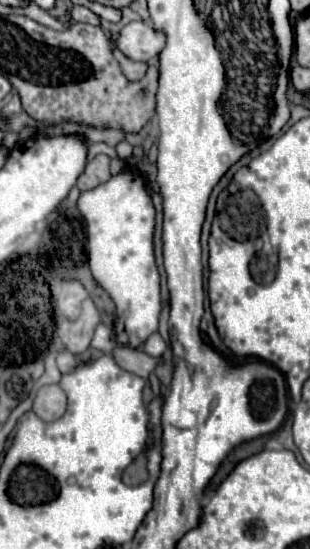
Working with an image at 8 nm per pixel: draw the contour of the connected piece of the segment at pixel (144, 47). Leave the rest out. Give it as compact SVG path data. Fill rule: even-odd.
M145 22L127 24L117 38L117 48L133 62L147 62L155 58L163 46L165 36Z

